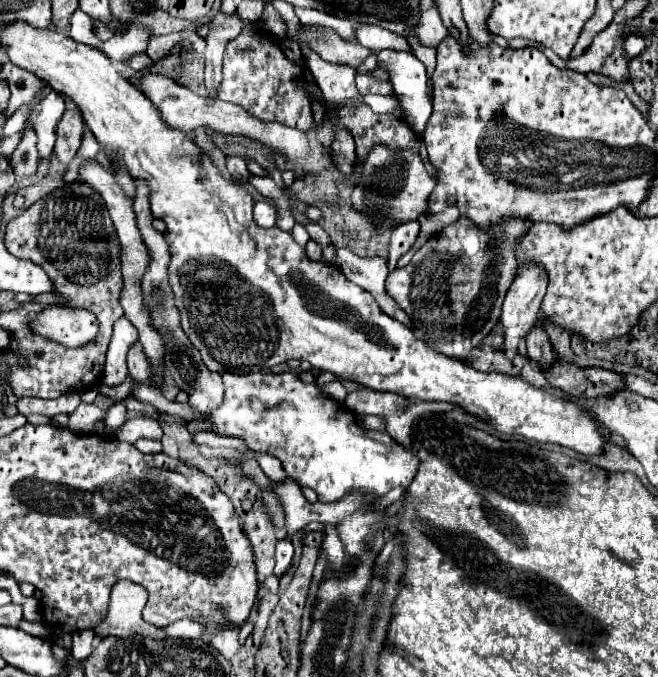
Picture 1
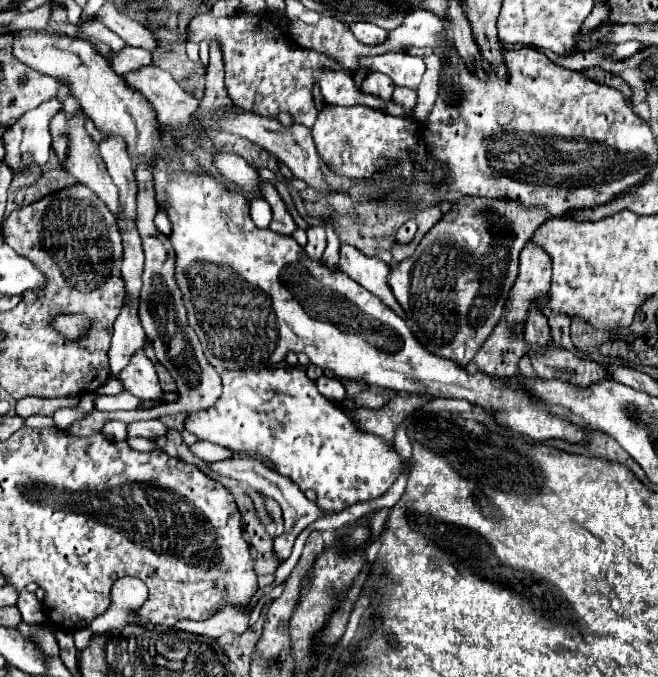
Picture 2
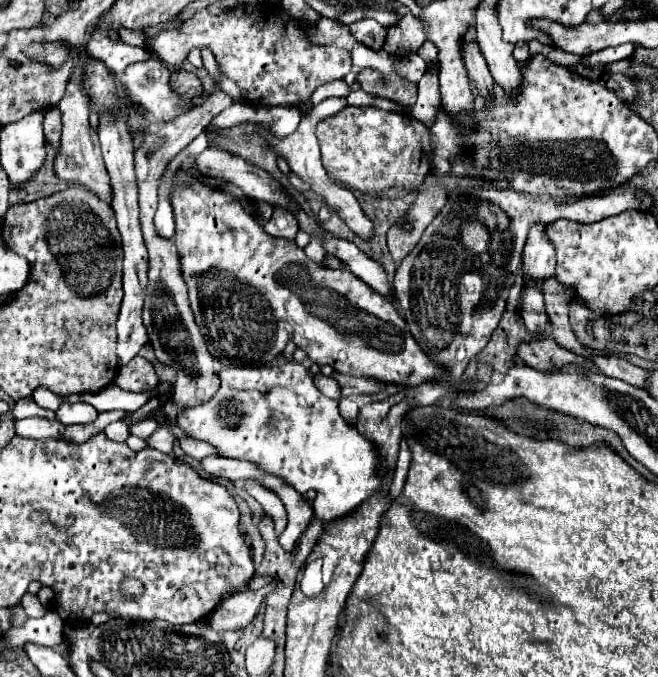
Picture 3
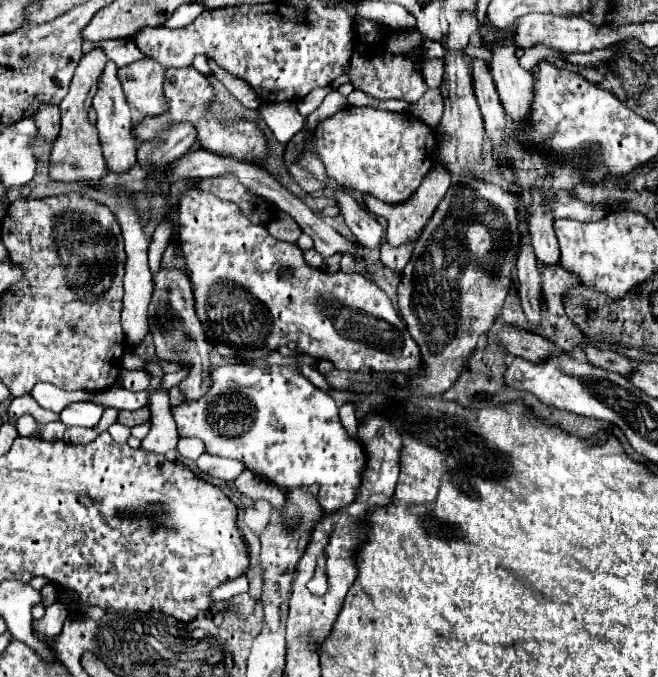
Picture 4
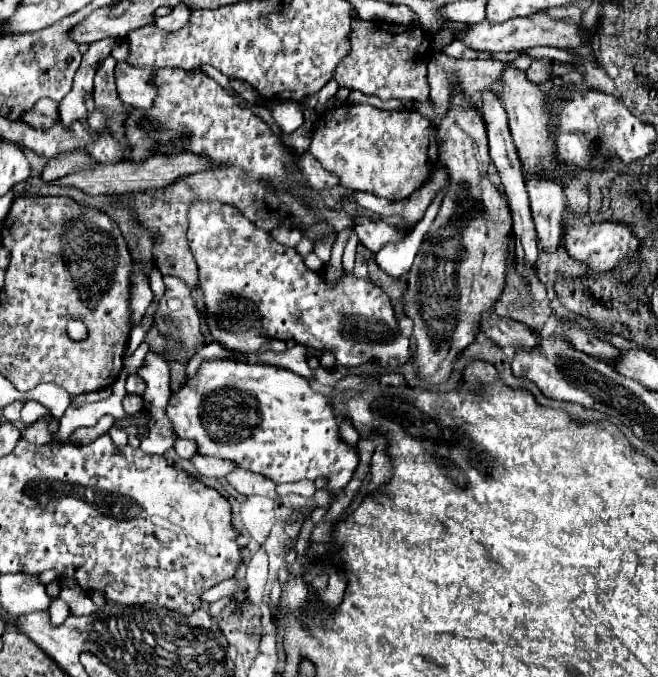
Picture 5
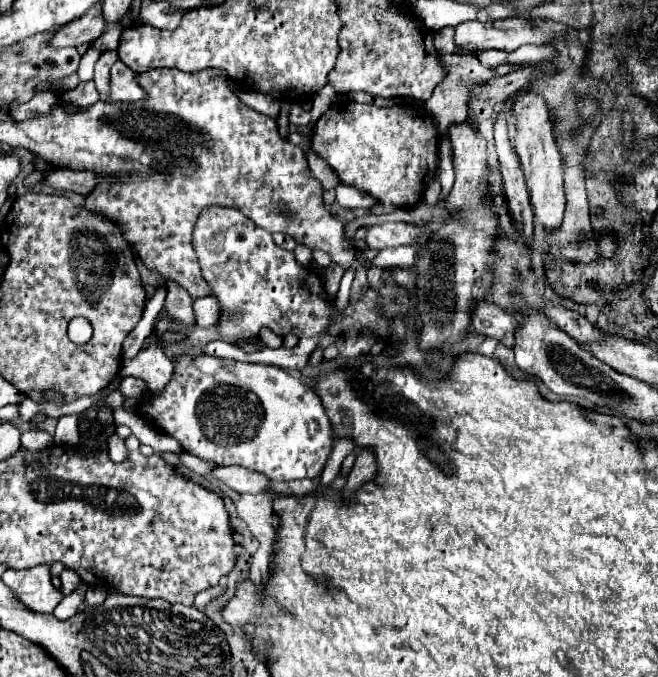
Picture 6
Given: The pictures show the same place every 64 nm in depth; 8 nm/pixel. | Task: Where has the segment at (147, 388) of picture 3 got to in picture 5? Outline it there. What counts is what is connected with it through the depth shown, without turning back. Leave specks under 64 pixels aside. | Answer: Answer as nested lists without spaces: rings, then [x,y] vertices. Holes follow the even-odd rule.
[[[138,374],[128,376],[128,380],[126,380],[126,390],[128,390],[130,394],[142,394],[144,388],[146,388],[146,382],[144,382]]]

